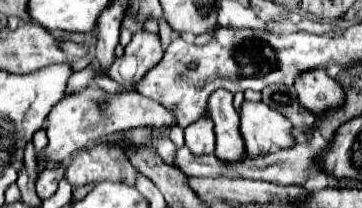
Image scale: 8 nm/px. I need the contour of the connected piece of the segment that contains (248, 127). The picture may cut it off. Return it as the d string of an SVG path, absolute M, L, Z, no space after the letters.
M242 103L240 133L250 157L290 149L294 145L292 123L264 103Z

